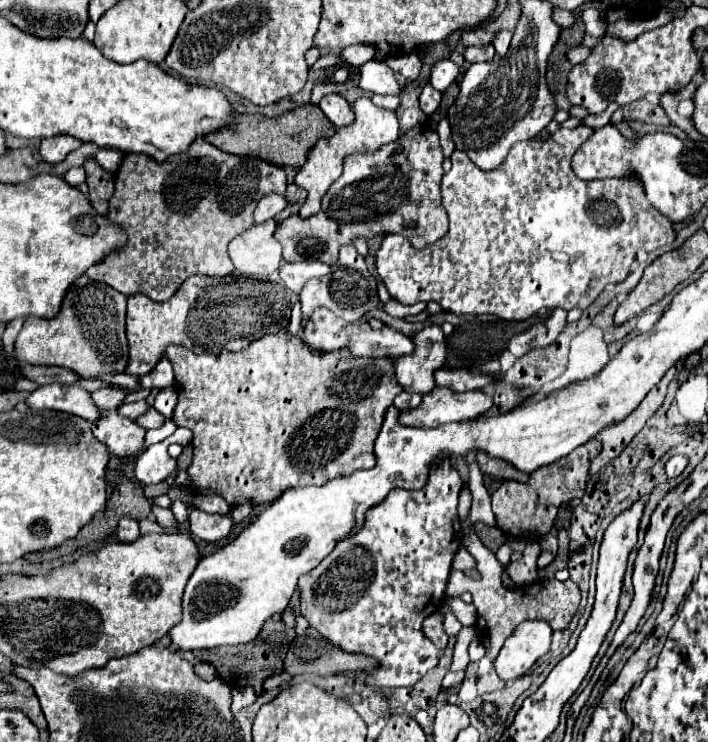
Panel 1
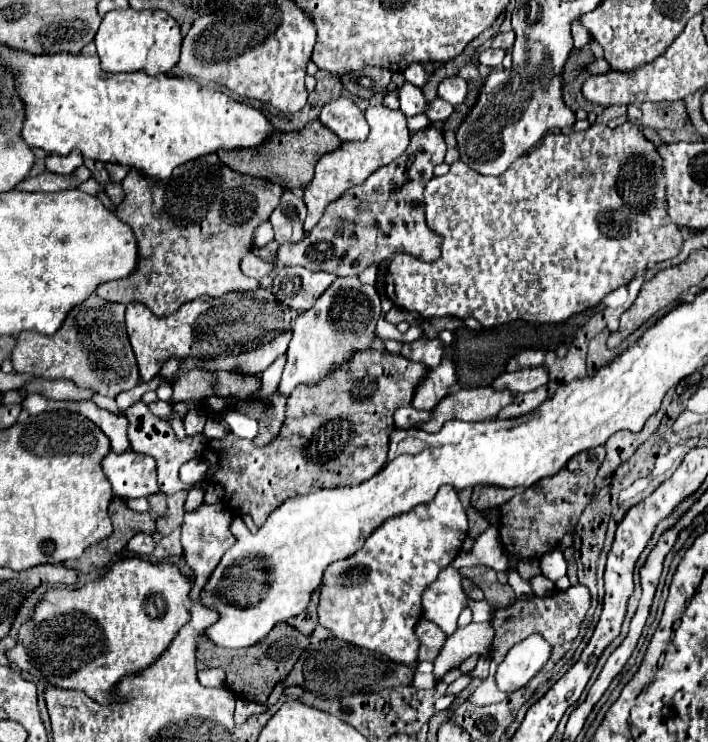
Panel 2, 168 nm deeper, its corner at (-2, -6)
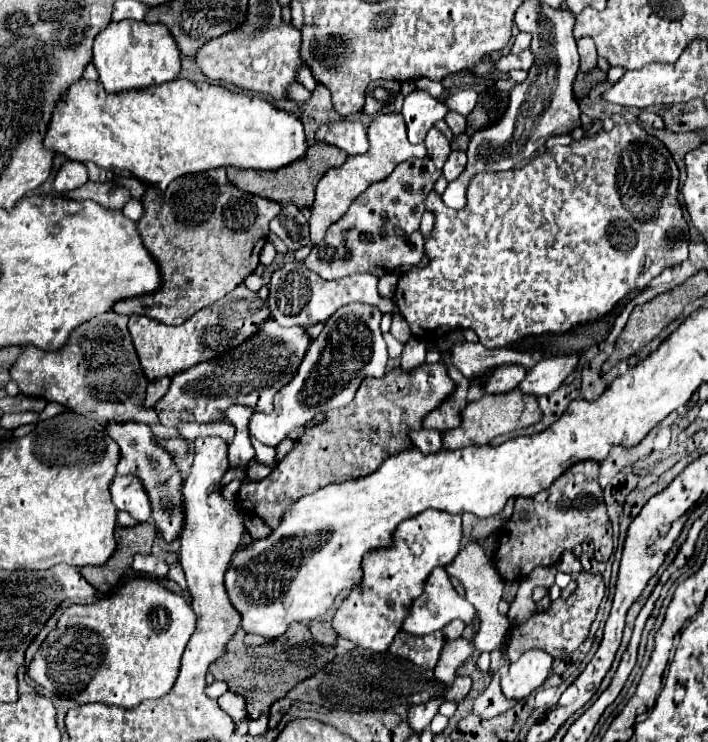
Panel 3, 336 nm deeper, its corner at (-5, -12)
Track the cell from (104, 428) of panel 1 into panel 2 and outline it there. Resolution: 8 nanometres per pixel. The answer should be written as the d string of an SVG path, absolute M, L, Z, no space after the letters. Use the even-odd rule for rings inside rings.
M110 450L102 460L102 468L114 494L124 500L146 498L158 492L156 460L148 454L138 454L134 450L116 454Z

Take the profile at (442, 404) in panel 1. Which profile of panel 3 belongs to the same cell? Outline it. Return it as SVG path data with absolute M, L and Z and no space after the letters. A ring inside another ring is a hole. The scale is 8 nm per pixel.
M515 388L509 394L501 394L501 396L485 394L481 400L467 404L467 408L463 410L463 424L451 432L445 432L443 442L445 442L445 448L465 448L465 446L473 446L473 444L487 444L499 434L507 434L507 432L513 432L519 428L533 426L541 418L543 418L543 412L537 404L535 394L525 394L519 388Z

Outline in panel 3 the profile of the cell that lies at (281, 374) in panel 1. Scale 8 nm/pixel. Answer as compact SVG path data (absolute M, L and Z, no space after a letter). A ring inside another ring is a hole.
M443 362L423 364L421 368L415 368L411 372L403 372L401 368L395 368L395 370L389 370L379 380L375 380L375 378L363 380L361 388L355 394L355 400L347 408L327 412L327 420L323 424L307 428L305 434L295 442L295 448L279 462L279 466L265 480L249 482L249 484L241 486L241 490L237 494L237 502L241 504L241 508L245 512L253 512L259 518L263 518L271 528L277 528L283 518L283 512L287 508L291 508L291 504L295 504L295 500L299 500L301 496L313 494L327 484L367 476L367 474L375 472L389 456L395 456L397 452L413 448L409 430L421 430L423 416L427 416L431 410L441 406L441 402L445 402L453 390L455 390L455 384L449 378ZM393 422L401 422L401 432L395 432Z

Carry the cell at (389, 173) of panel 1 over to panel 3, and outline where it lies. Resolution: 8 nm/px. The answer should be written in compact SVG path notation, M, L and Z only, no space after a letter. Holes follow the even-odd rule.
M437 128L427 132L425 146L425 158L409 158L397 164L391 176L367 188L367 192L363 192L363 196L351 204L347 216L331 224L323 244L313 246L311 254L303 260L309 270L327 280L351 276L357 272L385 276L399 266L413 266L421 260L423 236L419 232L419 222L425 212L425 198L441 176L441 168L451 152L449 140Z

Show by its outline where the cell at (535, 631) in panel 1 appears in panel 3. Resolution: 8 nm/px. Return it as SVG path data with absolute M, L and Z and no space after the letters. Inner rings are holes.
M529 650L517 662L509 664L507 674L501 678L501 690L507 698L521 700L537 690L549 676L553 656L543 650Z

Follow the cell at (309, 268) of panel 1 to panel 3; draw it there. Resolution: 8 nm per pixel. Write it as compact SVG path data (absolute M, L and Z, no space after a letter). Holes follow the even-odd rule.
M289 260L281 268L277 268L271 276L267 308L277 324L303 326L303 328L327 320L339 308L353 304L353 302L375 306L383 314L399 314L399 308L393 300L379 296L377 282L379 282L379 278L375 274L353 274L353 276L347 276L341 280L323 280L321 276L311 272L303 262Z

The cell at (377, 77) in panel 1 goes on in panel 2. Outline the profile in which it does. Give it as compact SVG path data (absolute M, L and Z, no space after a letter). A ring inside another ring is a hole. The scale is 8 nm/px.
M404 84L396 90L392 90L398 94L398 100L400 100L400 110L406 114L406 116L414 116L414 114L420 114L426 110L428 102L424 100L424 94L420 88L412 86L412 84Z

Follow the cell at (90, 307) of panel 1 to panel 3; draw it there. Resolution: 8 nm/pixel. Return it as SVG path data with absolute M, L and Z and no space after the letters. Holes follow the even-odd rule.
M105 312L75 328L69 342L55 352L27 346L15 362L15 368L11 368L11 378L17 382L21 394L43 398L45 402L57 402L75 414L99 422L115 420L125 424L133 420L149 426L157 424L159 418L155 410L143 406L147 378L139 366L127 320L129 316Z

